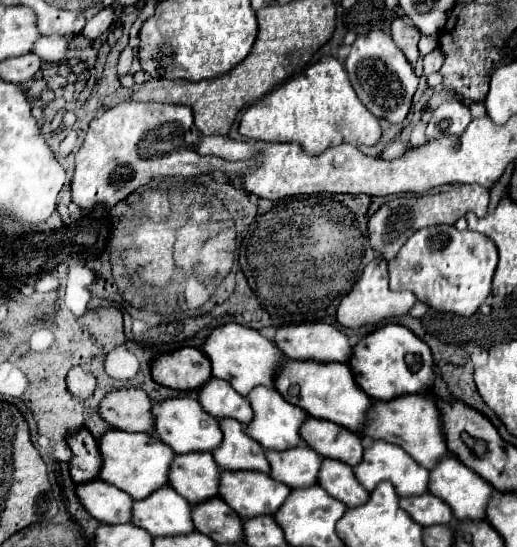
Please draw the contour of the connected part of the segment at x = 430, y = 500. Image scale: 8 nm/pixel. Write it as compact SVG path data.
M421 494L421 496L407 496L401 498L401 508L421 526L433 526L433 524L451 524L453 512L447 504L443 504L441 498L433 494Z

